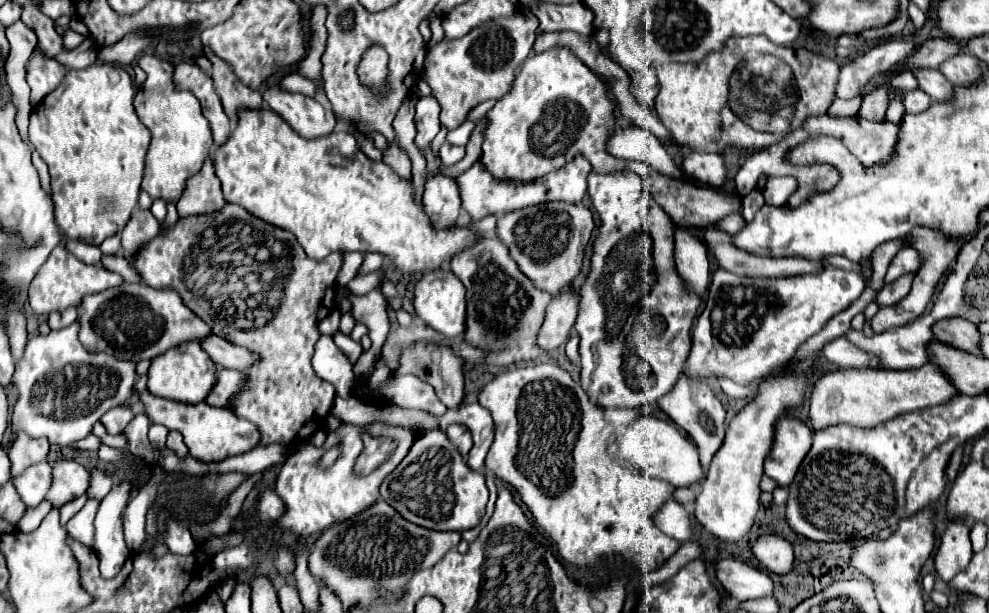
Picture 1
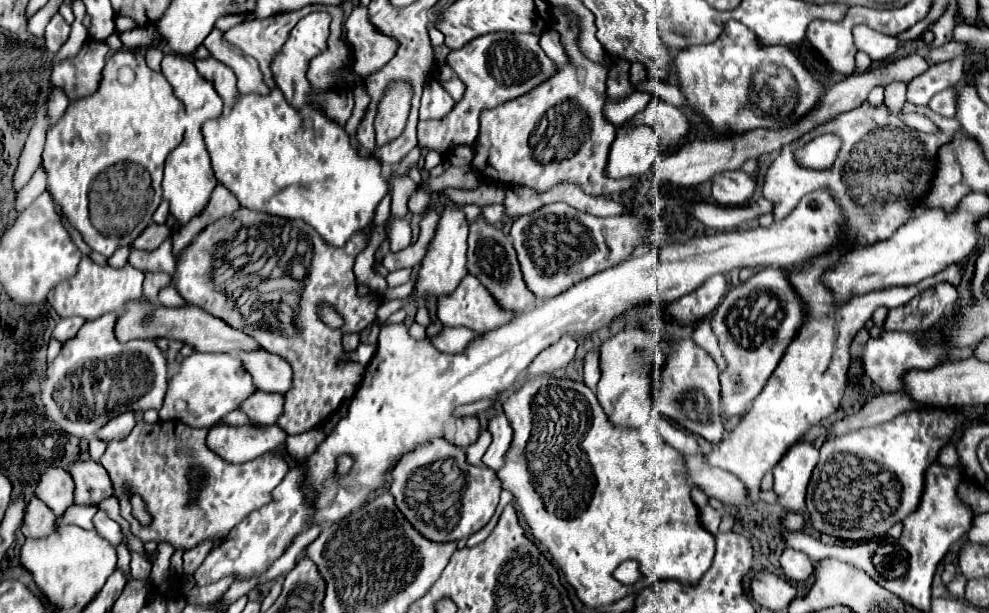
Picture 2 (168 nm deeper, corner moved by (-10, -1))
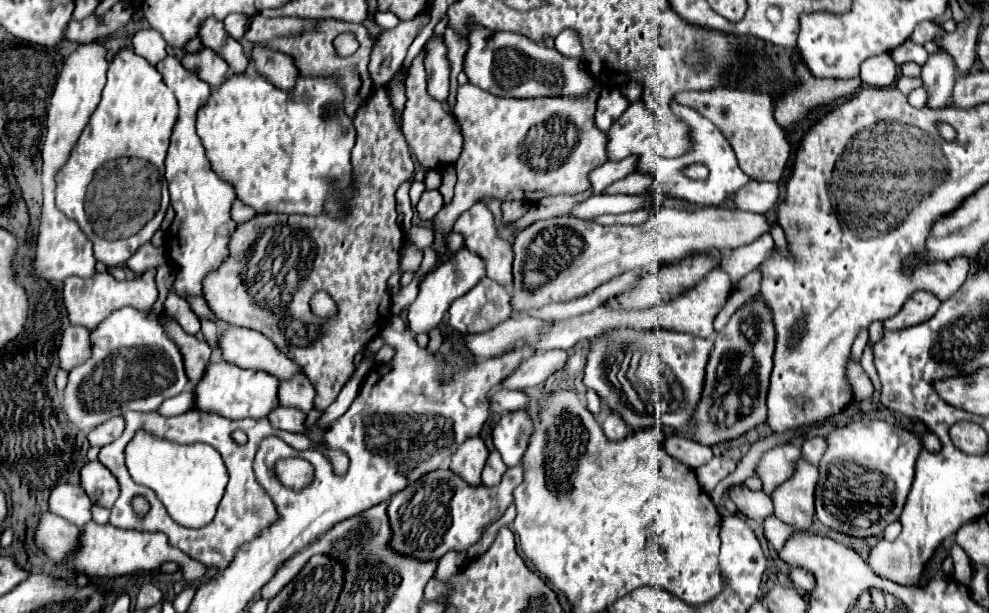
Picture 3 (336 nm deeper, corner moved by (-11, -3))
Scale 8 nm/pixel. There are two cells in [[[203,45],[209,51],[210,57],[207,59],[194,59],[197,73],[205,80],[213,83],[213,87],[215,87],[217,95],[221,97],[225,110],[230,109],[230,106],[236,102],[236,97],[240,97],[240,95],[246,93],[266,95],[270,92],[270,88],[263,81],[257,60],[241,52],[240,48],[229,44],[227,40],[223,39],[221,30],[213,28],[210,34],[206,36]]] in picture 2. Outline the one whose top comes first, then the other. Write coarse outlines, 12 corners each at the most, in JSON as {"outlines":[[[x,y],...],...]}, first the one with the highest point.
{"outlines":[[[213,28],[203,45],[210,57],[229,66],[240,95],[266,95],[257,60]],[[213,57],[194,59],[224,109],[240,97],[233,70]]]}

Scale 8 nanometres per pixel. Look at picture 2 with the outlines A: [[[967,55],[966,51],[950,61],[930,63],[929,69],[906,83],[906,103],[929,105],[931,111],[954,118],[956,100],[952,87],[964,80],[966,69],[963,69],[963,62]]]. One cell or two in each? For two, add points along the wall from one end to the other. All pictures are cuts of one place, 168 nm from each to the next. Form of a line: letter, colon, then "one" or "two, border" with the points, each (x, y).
A: two, border (951, 87), (939, 91), (928, 104)

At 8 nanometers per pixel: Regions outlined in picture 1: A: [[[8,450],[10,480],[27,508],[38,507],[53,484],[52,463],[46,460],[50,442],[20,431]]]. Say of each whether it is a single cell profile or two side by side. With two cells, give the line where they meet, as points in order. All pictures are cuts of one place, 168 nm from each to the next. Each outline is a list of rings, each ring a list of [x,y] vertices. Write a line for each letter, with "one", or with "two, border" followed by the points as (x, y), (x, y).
A: two, border (45, 460), (43, 459), (30, 465), (11, 481)

